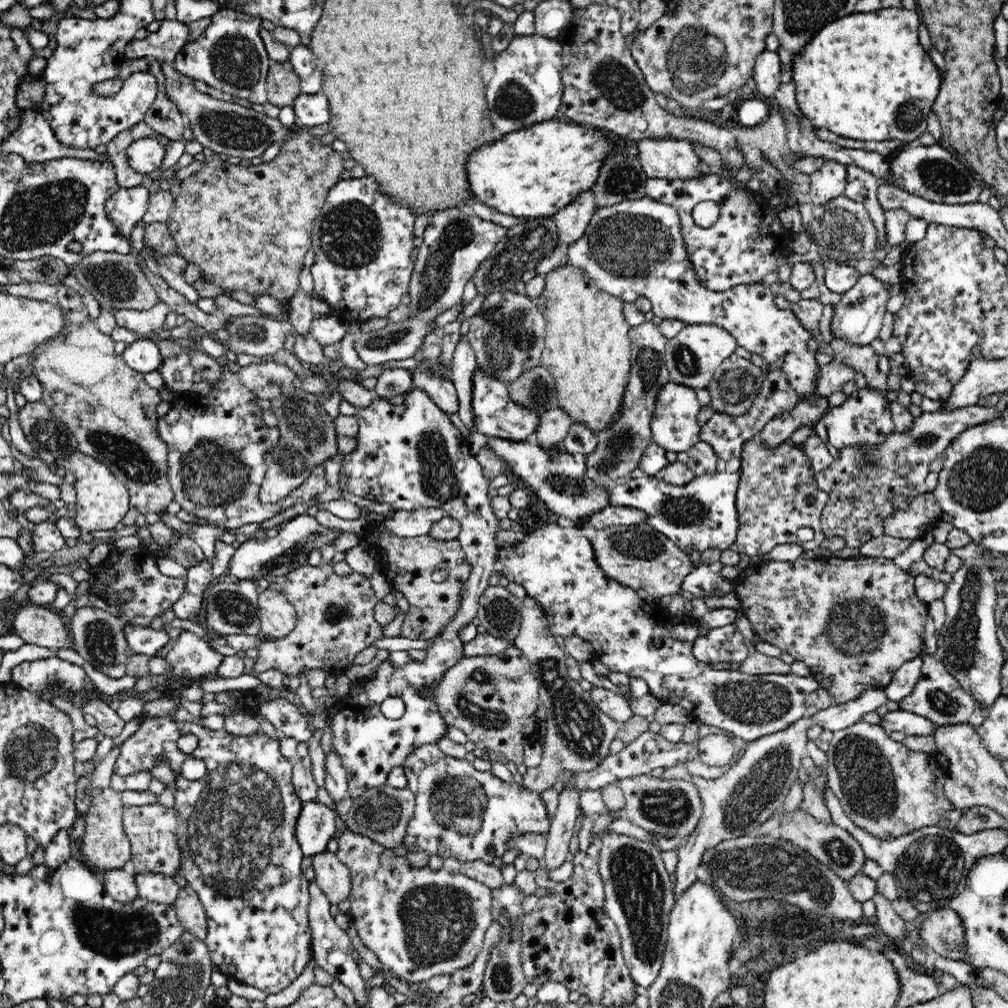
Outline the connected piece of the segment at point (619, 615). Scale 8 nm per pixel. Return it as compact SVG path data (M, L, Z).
M552 523L531 532L528 536L521 538L516 543L512 543L508 546L507 550L502 550L499 548L499 554L497 555L498 562L498 573L500 575L506 576L508 581L516 582L520 584L526 593L531 598L534 598L536 602L542 606L545 616L547 617L549 623L549 630L555 637L562 636L577 636L582 640L587 640L594 647L594 657L597 658L602 664L608 666L612 672L623 672L632 678L642 678L647 684L648 689L650 689L649 694L656 697L658 700L664 703L670 703L675 705L680 705L688 711L691 718L698 718L701 724L707 724L708 726L715 726L716 728L721 728L724 733L732 734L735 737L742 738L742 740L752 742L765 734L772 734L773 732L784 730L789 724L800 720L805 716L807 711L806 706L806 696L811 692L817 691L820 687L818 682L813 677L804 678L804 676L794 676L794 675L782 675L782 674L745 674L741 672L740 669L721 669L716 670L711 664L706 662L700 662L692 652L693 642L696 637L698 637L698 626L694 621L689 619L684 619L682 616L674 617L670 614L661 611L657 605L653 603L648 603L643 601L637 592L630 587L622 585L616 581L612 581L600 571L598 567L598 562L596 562L596 557L594 557L594 549L592 549L592 543L584 536L582 529L578 527L560 527L557 523Z

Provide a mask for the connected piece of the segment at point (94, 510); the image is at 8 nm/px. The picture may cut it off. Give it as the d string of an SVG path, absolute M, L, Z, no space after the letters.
M78 450L60 460L60 464L65 466L66 470L71 470L76 477L74 484L77 499L74 519L77 528L89 533L95 530L110 530L118 526L131 507L129 490L121 480L118 480L110 467Z

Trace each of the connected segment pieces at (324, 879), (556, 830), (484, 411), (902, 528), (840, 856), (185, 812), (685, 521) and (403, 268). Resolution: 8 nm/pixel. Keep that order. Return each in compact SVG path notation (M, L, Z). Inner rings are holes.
M328 850L310 856L315 872L315 882L324 891L331 904L346 901L351 891L349 868Z
M564 787L558 795L558 807L550 822L550 832L547 833L545 855L542 862L548 870L554 870L566 862L568 844L574 835L574 826L581 809L579 796L581 792L576 787Z
M478 368L473 374L472 404L473 425L489 438L526 441L533 438L534 432L538 428L539 414L512 401L506 382L492 377Z
M932 492L922 493L911 499L906 510L894 511L894 514L885 518L883 534L914 540L934 527L942 512Z
M798 809L781 827L781 838L788 839L792 844L804 849L820 863L830 867L841 879L849 878L862 872L867 858L862 845L846 830L832 824L817 822L806 810Z
M142 715L139 718L141 718L141 721L138 730L122 742L119 748L120 752L113 766L113 772L114 775L117 776L128 776L128 774L136 774L136 772L146 772L146 770L149 771L154 764L158 764L160 760L165 760L175 772L177 789L175 791L175 803L173 807L178 817L177 839L181 854L180 873L192 889L194 889L194 892L200 897L201 903L203 904L208 925L207 935L204 941L208 945L208 952L210 953L212 962L215 964L216 969L228 978L237 980L242 984L247 984L248 986L254 986L254 988L260 988L260 990L267 995L276 994L280 992L280 990L286 989L286 986L295 978L298 978L302 970L306 968L309 958L313 958L313 945L311 944L312 935L308 918L308 906L311 899L309 895L310 881L303 875L301 869L301 862L306 856L302 852L295 835L296 822L298 822L298 815L301 813L303 802L294 792L294 785L292 784L292 764L280 753L280 737L272 738L264 732L250 735L235 735L230 734L225 728L213 731L204 726L197 725L197 723L170 719L170 715L152 718ZM186 734L194 734L194 736L198 738L198 746L191 754L182 753L176 745L178 744L178 738L180 738L180 736L186 736ZM189 758L198 758L206 763L206 776L202 776L200 780L188 780L181 776L182 763Z
M730 462L724 472L695 476L685 485L676 486L652 475L632 475L626 484L609 491L610 506L629 506L647 514L646 524L665 534L680 551L690 555L708 549L727 550L734 546L739 516L734 508L739 483L740 464Z
M374 176L350 177L337 182L327 193L325 204L315 218L311 232L311 249L315 252L314 263L310 267L314 296L324 299L336 315L347 323L352 320L367 321L374 316L388 316L401 305L402 296L408 294L415 268L412 258L412 250L415 249L412 233L414 218L415 211L383 194Z

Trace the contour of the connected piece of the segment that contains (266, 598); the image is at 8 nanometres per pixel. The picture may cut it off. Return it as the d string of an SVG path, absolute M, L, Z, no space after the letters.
M264 590L258 598L260 635L267 640L288 635L296 627L297 615L294 606L281 592Z

